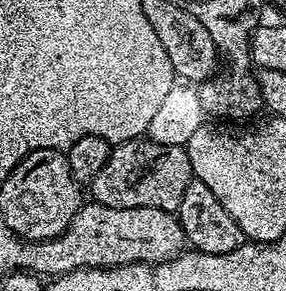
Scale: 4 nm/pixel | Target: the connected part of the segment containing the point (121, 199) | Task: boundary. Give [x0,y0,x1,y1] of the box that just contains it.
[89,138,193,213]

